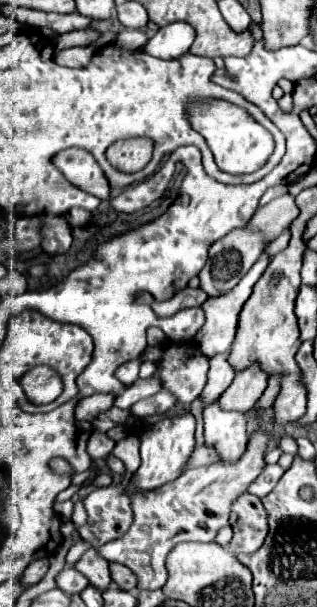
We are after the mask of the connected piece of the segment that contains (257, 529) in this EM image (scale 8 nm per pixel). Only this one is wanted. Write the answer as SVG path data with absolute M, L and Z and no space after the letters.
M252 494L240 496L232 504L230 526L234 530L234 538L230 542L230 548L234 552L250 554L258 550L268 534L266 510L262 506L262 500Z

